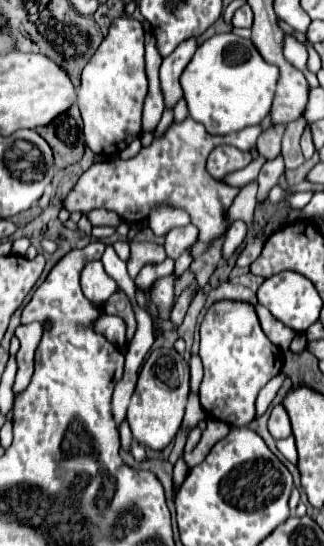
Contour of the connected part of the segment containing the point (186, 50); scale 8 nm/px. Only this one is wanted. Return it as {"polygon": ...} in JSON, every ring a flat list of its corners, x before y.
{"polygon":[[187,38,181,42,173,54,169,54,161,64,161,88,165,94,165,106,175,106,177,100,183,96,183,88,179,84,179,78,185,70,185,66,191,62,199,42,197,38]]}

